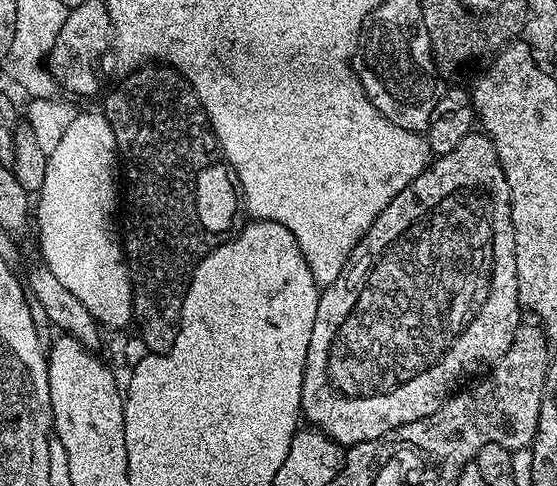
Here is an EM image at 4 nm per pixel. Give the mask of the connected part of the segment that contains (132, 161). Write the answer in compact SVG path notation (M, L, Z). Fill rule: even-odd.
M167 57L142 58L139 62L134 62L130 66L131 70L127 78L108 95L103 101L101 112L107 117L112 125L113 133L113 153L115 153L115 205L113 211L116 215L121 214L121 242L127 261L128 271L131 274L131 285L134 289L134 318L133 325L139 329L137 336L147 344L148 350L152 354L168 353L177 341L181 331L181 318L186 316L187 298L190 297L191 289L194 289L195 276L198 276L199 269L208 257L212 257L224 246L231 245L231 242L239 241L247 230L254 229L259 225L276 225L288 231L285 221L280 221L276 217L265 217L255 213L251 207L251 200L248 197L246 182L243 181L242 173L236 168L234 161L231 160L227 147L223 144L223 139L219 136L216 129L214 117L211 117L210 109L203 101L203 96L195 81L192 81L190 74L187 74L179 65L170 61Z

